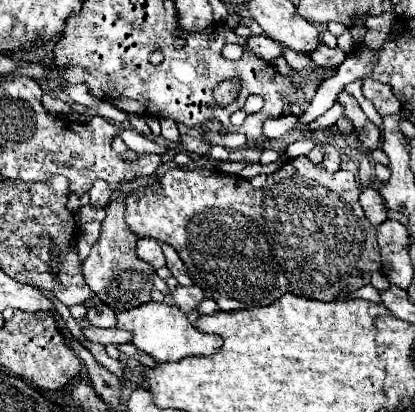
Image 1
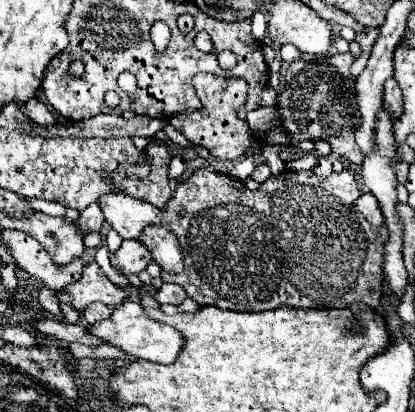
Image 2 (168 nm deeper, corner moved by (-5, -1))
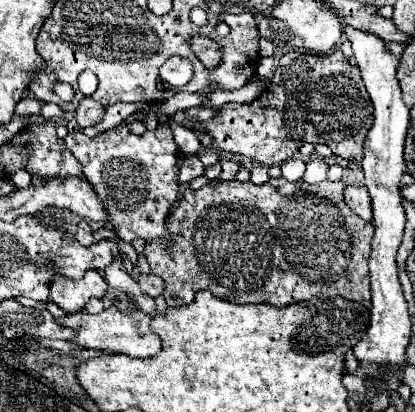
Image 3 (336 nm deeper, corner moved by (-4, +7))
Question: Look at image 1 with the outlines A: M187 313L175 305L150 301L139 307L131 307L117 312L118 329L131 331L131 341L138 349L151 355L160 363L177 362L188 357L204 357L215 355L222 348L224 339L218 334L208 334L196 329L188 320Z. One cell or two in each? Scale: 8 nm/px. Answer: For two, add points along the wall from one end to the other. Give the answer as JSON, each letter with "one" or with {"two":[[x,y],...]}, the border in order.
{"A":"one"}

